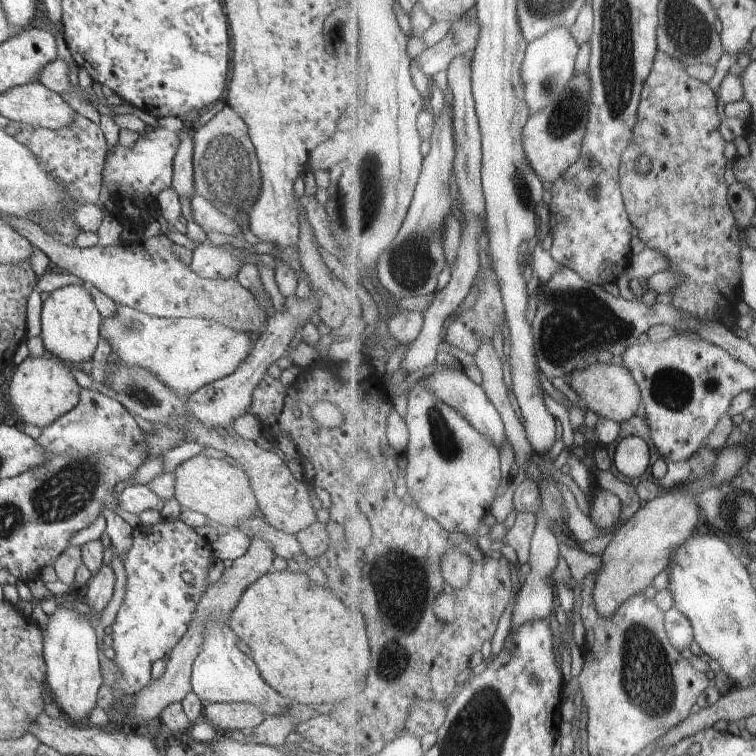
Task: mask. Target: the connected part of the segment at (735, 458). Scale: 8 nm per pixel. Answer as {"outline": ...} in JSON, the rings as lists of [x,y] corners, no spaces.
{"outline":[[[751,443],[740,445],[736,449],[729,446],[719,458],[719,468],[716,468],[716,472],[708,474],[696,484],[690,484],[676,492],[667,492],[649,501],[614,534],[613,540],[602,555],[603,564],[597,571],[594,594],[598,612],[604,618],[614,618],[622,610],[622,606],[626,606],[632,598],[642,596],[656,582],[658,574],[662,574],[670,566],[674,550],[688,542],[697,532],[700,520],[704,520],[702,506],[698,502],[698,492],[734,480],[734,476],[738,476],[748,464],[751,450]]]}

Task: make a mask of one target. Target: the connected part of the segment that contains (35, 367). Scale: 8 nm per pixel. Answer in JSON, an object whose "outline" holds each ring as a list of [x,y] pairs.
{"outline":[[[47,354],[42,358],[24,358],[20,364],[10,368],[7,414],[10,422],[46,428],[54,424],[63,414],[78,404],[80,386],[70,370],[69,364]]]}

